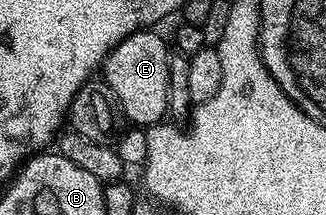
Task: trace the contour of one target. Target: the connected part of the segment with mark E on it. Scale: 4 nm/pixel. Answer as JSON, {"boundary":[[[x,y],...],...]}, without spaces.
{"boundary":[[[150,28],[138,29],[133,35],[121,39],[108,53],[101,66],[102,80],[113,91],[118,108],[132,126],[158,125],[168,116],[169,67],[172,54],[167,45]]]}

